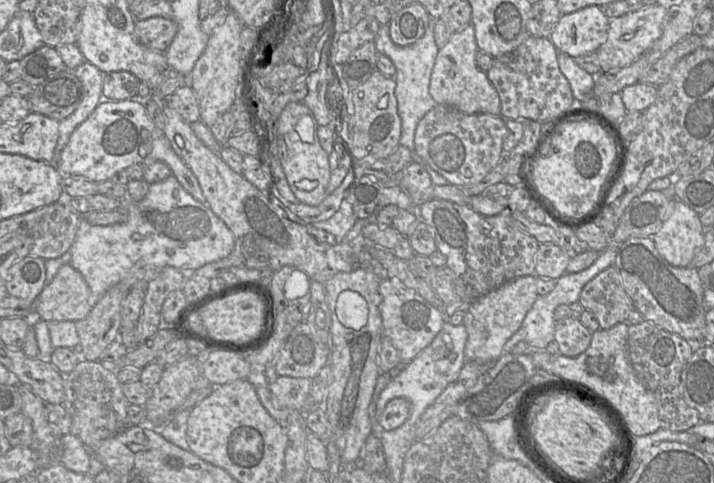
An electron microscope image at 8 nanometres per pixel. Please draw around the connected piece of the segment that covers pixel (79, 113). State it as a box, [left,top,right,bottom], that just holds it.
[53,61,104,168]

